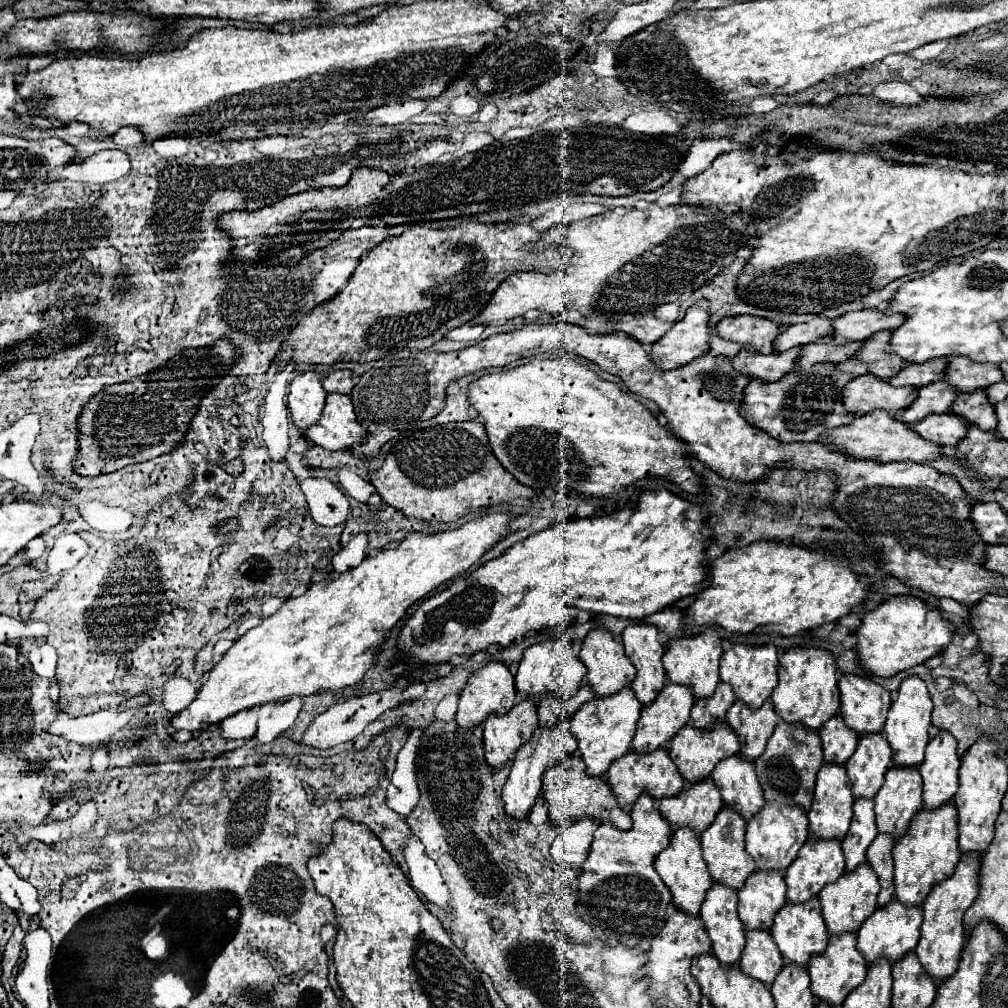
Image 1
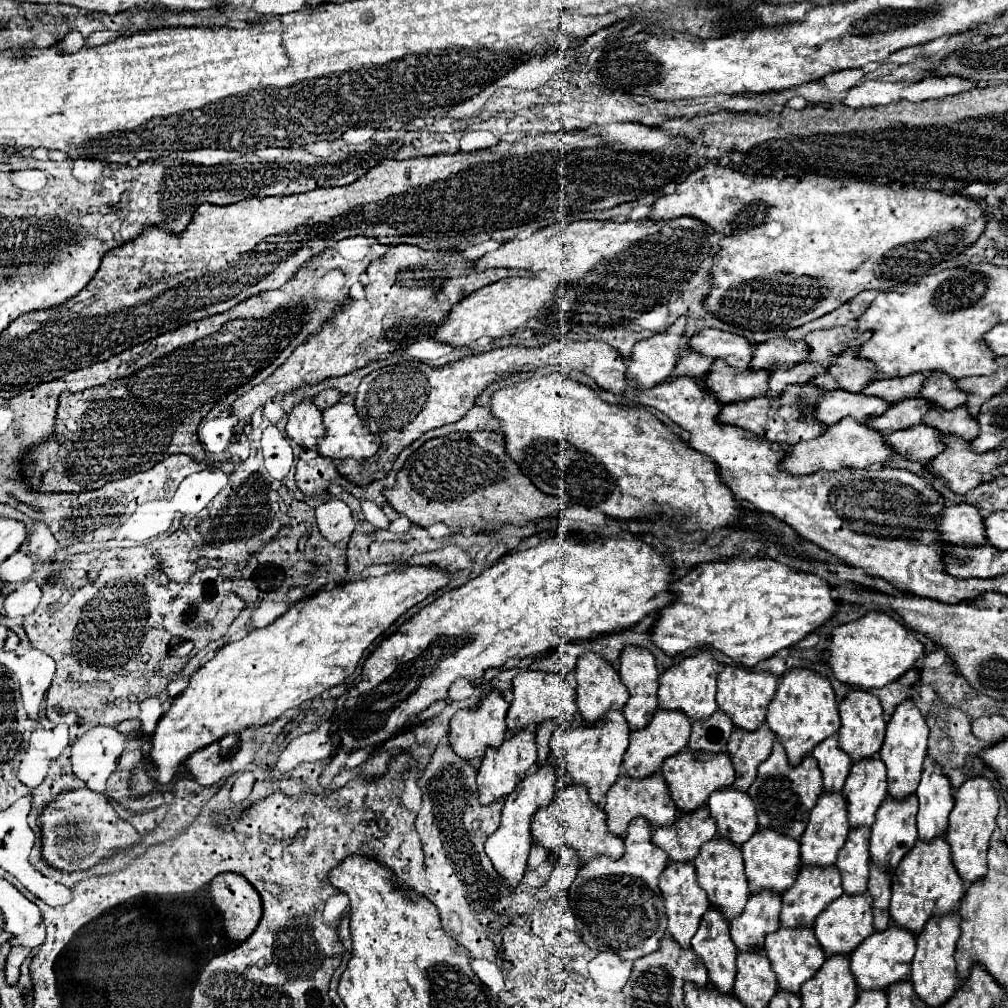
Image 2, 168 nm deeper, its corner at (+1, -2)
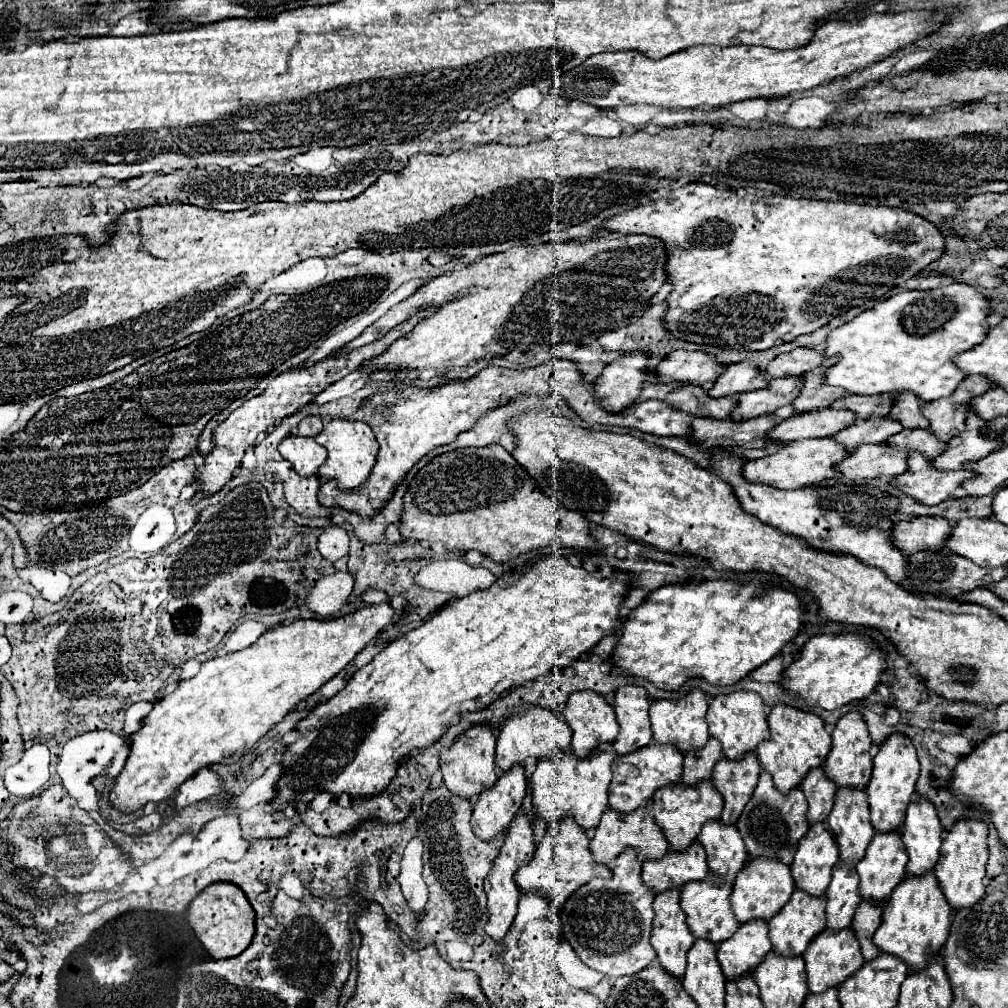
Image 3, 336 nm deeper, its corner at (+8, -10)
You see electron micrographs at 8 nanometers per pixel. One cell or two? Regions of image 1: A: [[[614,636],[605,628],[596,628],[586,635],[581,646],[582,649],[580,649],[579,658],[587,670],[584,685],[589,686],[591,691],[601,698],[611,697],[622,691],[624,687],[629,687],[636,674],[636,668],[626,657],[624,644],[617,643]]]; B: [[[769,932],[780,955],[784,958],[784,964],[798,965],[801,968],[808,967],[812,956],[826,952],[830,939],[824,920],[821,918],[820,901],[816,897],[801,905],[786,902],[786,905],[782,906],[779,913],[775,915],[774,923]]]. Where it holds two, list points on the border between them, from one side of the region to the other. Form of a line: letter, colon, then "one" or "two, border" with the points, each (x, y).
A: one
B: one

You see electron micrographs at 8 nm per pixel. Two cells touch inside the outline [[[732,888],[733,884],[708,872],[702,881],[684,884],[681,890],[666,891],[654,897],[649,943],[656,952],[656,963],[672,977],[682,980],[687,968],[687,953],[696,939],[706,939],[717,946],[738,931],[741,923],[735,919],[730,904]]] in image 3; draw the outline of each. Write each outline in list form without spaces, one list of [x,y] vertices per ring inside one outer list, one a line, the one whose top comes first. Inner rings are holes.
[[[708,872],[707,877],[702,881],[684,884],[680,892],[680,907],[684,912],[690,933],[696,939],[706,939],[717,946],[722,941],[730,939],[730,936],[738,931],[741,923],[735,919],[730,904],[732,888],[733,884],[727,883],[711,872]]]
[[[675,889],[654,897],[652,902],[654,917],[649,943],[656,952],[656,963],[659,963],[672,977],[682,980],[687,968],[687,953],[693,947],[696,938],[690,933],[684,912],[681,911],[680,892],[681,890]]]

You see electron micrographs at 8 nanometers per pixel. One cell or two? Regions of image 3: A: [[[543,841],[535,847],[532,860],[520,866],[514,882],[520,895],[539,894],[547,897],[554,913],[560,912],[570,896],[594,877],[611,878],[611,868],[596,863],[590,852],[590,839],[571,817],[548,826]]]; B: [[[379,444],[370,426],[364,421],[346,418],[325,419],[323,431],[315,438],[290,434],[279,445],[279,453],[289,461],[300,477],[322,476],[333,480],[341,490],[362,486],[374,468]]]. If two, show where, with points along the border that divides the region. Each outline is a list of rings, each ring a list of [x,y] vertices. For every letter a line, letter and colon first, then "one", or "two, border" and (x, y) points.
A: one
B: two, border (315, 438), (327, 453), (324, 462), (318, 469), (319, 474)

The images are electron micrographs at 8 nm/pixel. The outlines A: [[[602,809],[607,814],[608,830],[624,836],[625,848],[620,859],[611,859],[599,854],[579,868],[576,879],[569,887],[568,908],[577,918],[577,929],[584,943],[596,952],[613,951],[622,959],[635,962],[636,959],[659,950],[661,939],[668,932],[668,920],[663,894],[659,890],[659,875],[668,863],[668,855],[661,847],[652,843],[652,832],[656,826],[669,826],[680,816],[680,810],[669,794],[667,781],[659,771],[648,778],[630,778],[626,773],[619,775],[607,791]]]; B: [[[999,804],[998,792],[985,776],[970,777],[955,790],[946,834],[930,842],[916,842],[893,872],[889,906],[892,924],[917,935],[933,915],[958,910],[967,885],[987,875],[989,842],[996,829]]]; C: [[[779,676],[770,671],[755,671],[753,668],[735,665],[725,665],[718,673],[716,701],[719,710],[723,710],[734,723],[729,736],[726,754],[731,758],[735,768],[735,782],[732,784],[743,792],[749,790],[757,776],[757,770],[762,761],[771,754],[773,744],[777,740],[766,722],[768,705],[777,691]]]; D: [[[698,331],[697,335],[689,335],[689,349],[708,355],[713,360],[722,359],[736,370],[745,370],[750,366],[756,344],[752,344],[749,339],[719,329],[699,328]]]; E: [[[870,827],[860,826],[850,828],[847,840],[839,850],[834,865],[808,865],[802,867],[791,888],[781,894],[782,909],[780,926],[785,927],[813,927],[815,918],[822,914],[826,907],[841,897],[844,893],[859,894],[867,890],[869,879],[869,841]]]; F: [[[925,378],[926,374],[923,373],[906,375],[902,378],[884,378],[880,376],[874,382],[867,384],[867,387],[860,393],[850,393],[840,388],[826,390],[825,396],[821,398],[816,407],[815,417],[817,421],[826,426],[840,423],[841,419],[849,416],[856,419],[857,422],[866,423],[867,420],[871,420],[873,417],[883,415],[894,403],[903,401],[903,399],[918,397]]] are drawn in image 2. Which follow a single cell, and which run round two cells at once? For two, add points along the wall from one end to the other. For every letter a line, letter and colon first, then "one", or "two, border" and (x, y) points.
A: two, border (653, 827), (639, 815), (628, 823), (624, 835)
B: two, border (944, 835), (944, 839), (950, 846), (952, 865), (966, 885)
C: two, border (766, 722), (752, 730), (742, 729), (738, 726), (734, 727)
D: one
E: two, border (834, 865), (840, 875), (844, 892)
F: two, border (861, 392), (885, 398), (893, 403)

